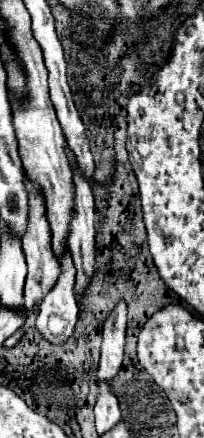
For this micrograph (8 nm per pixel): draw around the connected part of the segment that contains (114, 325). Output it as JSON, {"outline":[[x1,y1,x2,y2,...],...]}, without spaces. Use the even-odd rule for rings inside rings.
{"outline":[[119,302,103,326,101,362,97,370,97,378,101,382,111,382,121,368,123,346,125,346,125,326,127,326,127,304]]}

